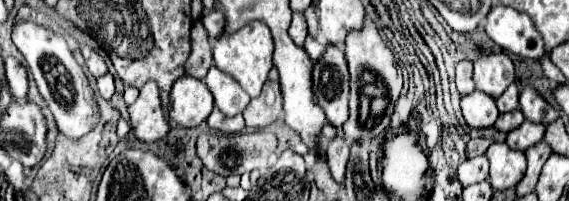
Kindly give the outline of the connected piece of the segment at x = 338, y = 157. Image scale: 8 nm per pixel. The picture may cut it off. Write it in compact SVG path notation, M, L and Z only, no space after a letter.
M337 136L335 140L331 140L327 144L325 152L327 152L327 162L329 162L331 176L335 178L335 182L343 184L347 162L349 162L349 146L347 146L347 142L341 136Z

